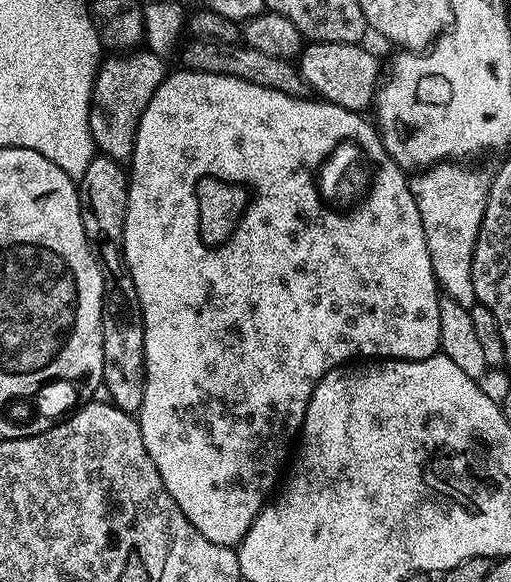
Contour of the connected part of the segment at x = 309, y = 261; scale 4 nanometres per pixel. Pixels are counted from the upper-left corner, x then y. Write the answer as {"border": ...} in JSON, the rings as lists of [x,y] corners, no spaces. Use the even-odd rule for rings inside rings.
{"border":[[[180,69],[174,73],[166,74],[165,80],[155,89],[155,97],[147,105],[143,117],[139,121],[139,129],[135,137],[135,149],[131,160],[131,170],[129,177],[129,204],[125,214],[125,265],[129,269],[130,277],[135,281],[135,289],[139,293],[141,302],[141,316],[145,322],[145,388],[143,389],[143,405],[139,412],[139,422],[141,425],[141,436],[143,445],[147,445],[147,453],[151,461],[155,461],[155,469],[175,505],[187,517],[187,521],[207,541],[218,543],[224,547],[236,548],[241,539],[251,529],[255,517],[259,514],[270,498],[271,492],[278,486],[277,474],[281,471],[281,466],[285,463],[285,450],[298,438],[301,423],[305,419],[305,410],[311,401],[311,393],[315,389],[317,382],[331,369],[342,366],[346,361],[356,360],[358,357],[376,357],[377,359],[426,359],[438,354],[441,342],[439,341],[439,288],[437,279],[431,269],[431,257],[427,253],[427,241],[423,237],[423,225],[419,221],[419,209],[415,205],[415,197],[409,188],[409,179],[406,172],[402,171],[401,166],[393,160],[393,156],[385,151],[381,144],[381,132],[372,122],[369,123],[364,118],[364,114],[348,111],[334,103],[326,103],[317,97],[302,97],[296,99],[287,93],[279,93],[275,89],[263,89],[263,85],[251,85],[247,81],[239,81],[235,77],[226,75],[216,75],[215,73],[203,73],[202,71],[190,71]],[[333,143],[365,143],[369,147],[369,155],[381,155],[381,175],[377,175],[377,191],[373,191],[373,199],[365,203],[365,211],[357,211],[357,215],[329,215],[329,211],[321,211],[317,207],[317,195],[313,195],[313,179],[309,179],[309,171],[321,163],[321,155],[333,147]]]}

